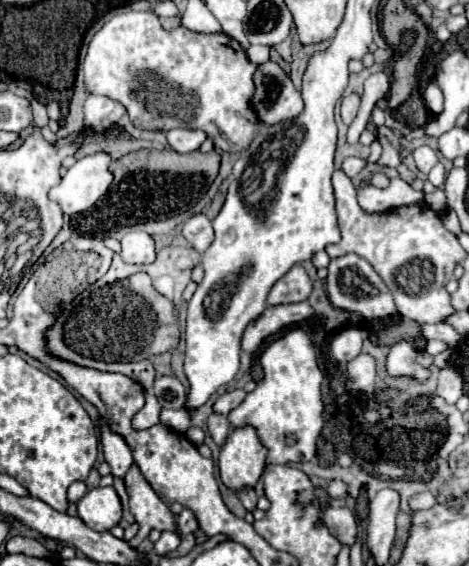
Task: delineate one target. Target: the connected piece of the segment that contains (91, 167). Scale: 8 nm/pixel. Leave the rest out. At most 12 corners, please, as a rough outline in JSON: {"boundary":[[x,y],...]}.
{"boundary":[[106,153],[78,159],[50,199],[71,217],[112,183]]}

